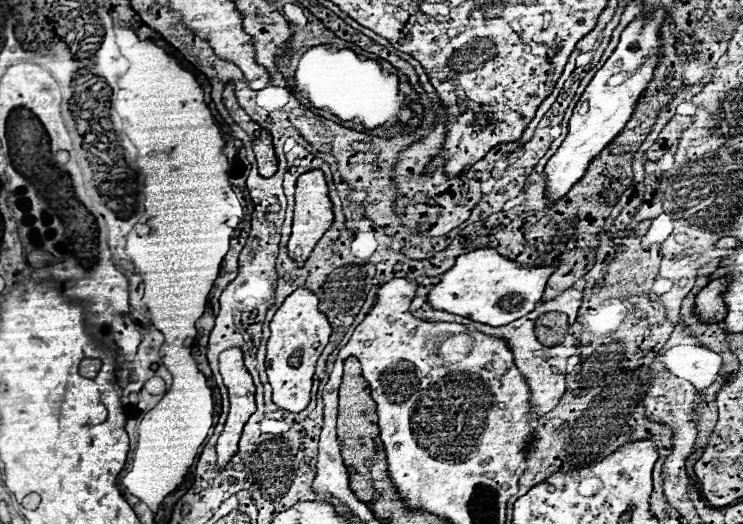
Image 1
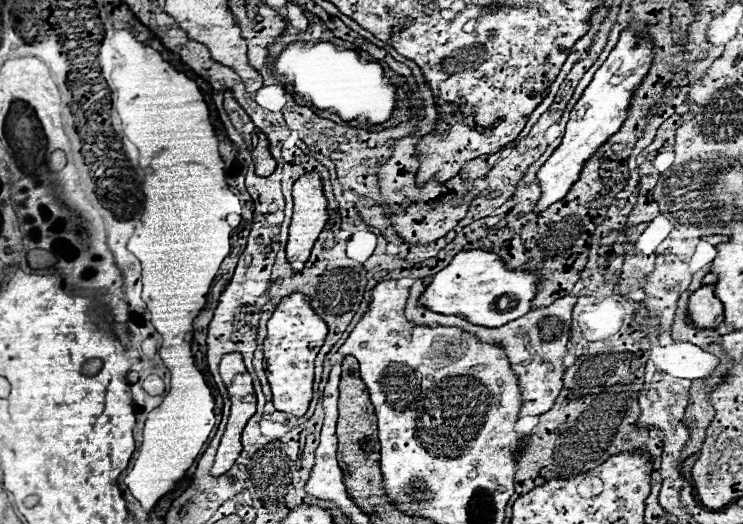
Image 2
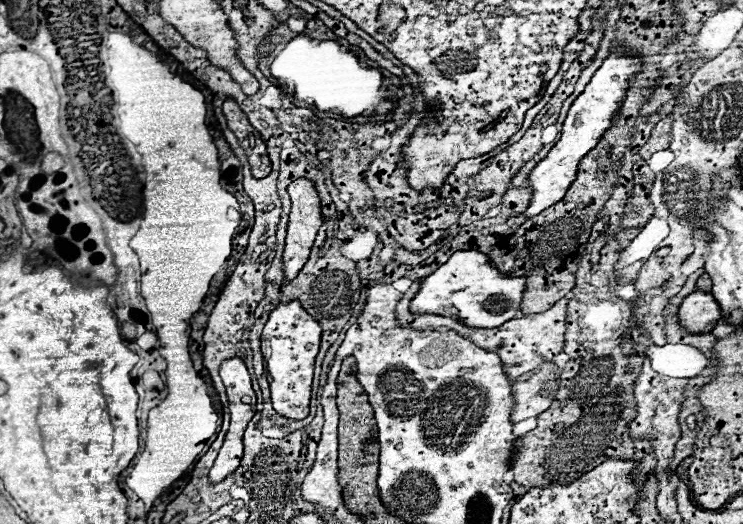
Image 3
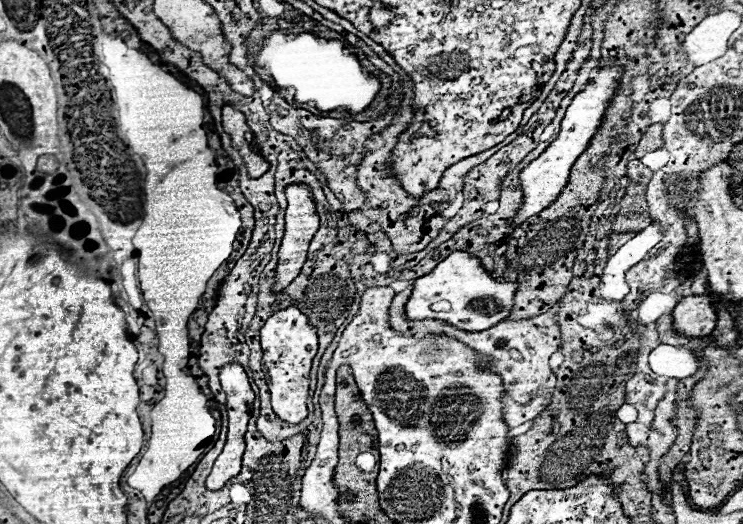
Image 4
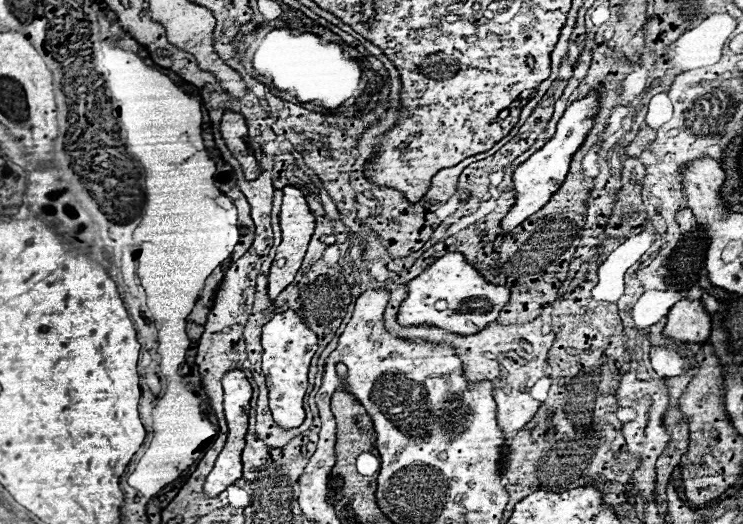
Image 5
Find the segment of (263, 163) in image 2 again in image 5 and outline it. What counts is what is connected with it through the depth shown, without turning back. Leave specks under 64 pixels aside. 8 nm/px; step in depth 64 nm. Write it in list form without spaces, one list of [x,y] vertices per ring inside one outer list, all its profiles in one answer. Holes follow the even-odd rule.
[[[226,112],[222,118],[222,126],[220,126],[220,134],[228,146],[228,150],[238,158],[242,150],[246,150],[246,120],[242,114],[236,112]],[[252,154],[242,156],[238,162],[240,162],[242,170],[244,170],[244,178],[246,178],[246,180],[256,180],[256,178],[258,178],[260,166],[258,166],[258,162],[256,162],[256,158],[254,158]]]

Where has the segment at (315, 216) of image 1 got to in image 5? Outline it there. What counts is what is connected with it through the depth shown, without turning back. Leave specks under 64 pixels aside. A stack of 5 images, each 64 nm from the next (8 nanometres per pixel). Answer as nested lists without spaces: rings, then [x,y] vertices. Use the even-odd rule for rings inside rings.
[[[284,186],[284,198],[282,198],[282,208],[280,208],[278,218],[280,218],[280,230],[282,230],[282,242],[280,242],[280,246],[276,250],[276,258],[270,266],[268,298],[276,298],[288,284],[292,284],[296,272],[300,270],[308,242],[310,242],[312,232],[314,232],[314,216],[308,208],[308,202],[306,202],[304,194],[294,186]]]

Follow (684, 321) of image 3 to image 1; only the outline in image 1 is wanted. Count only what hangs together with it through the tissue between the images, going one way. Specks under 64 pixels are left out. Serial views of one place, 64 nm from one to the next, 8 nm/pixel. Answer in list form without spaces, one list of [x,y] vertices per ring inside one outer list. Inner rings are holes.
[[[718,278],[696,294],[694,308],[702,322],[722,322],[726,318],[726,304],[722,298],[724,288],[724,278]]]

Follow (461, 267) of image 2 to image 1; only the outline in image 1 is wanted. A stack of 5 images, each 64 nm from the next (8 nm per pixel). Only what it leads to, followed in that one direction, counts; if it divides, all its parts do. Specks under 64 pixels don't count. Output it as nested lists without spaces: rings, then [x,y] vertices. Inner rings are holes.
[[[484,248],[462,254],[456,258],[456,264],[446,270],[440,282],[430,290],[428,302],[436,306],[436,310],[448,310],[450,314],[458,314],[488,326],[504,326],[528,314],[536,302],[540,302],[548,276],[554,268],[536,268],[536,266],[520,266],[496,250]]]

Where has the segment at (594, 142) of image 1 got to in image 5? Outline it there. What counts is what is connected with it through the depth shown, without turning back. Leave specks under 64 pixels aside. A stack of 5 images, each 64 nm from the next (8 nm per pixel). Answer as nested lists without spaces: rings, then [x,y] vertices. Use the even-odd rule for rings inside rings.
[[[592,92],[588,94],[584,100],[572,102],[564,116],[558,120],[556,124],[556,132],[554,136],[540,148],[536,150],[524,164],[520,164],[514,174],[512,174],[512,182],[514,182],[514,190],[516,190],[516,198],[514,198],[514,206],[510,208],[510,212],[504,216],[504,220],[500,222],[502,232],[510,232],[512,228],[516,228],[518,224],[522,224],[526,218],[530,218],[532,214],[536,214],[550,198],[550,194],[556,192],[556,188],[564,182],[566,174],[568,174],[568,166],[572,162],[572,156],[576,154],[576,150],[580,148],[580,144],[584,142],[586,134],[592,128],[592,118],[596,116],[596,108],[598,108],[598,94]]]

